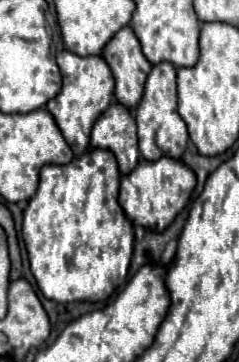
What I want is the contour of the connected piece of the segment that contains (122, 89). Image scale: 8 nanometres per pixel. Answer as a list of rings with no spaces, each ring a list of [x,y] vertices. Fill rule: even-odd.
[[[122,27],[104,47],[102,57],[110,65],[116,79],[118,103],[134,109],[142,97],[144,81],[152,69],[152,63],[144,57],[138,37],[132,27]]]

